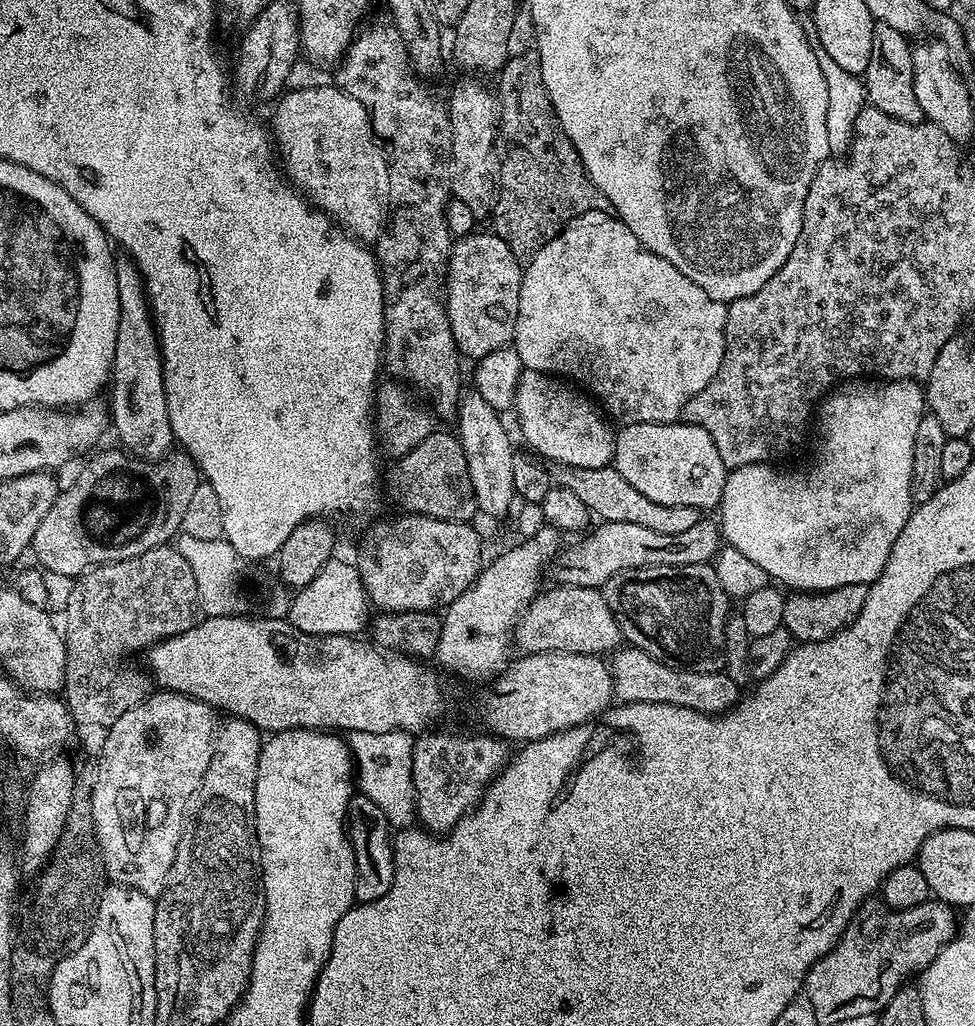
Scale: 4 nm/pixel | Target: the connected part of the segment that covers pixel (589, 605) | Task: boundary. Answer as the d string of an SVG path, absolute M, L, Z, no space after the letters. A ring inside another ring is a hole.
M552 586L549 592L541 591L520 613L516 622L514 644L521 653L569 652L583 656L611 654L621 647L622 637L610 606L599 588L573 588Z

